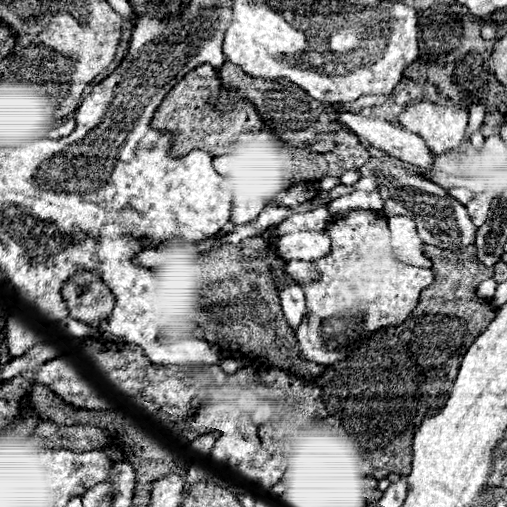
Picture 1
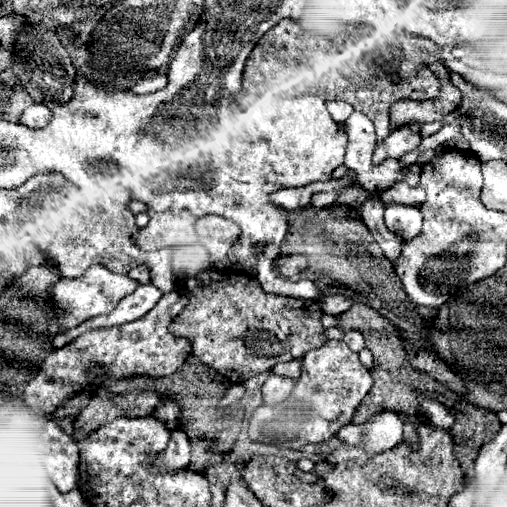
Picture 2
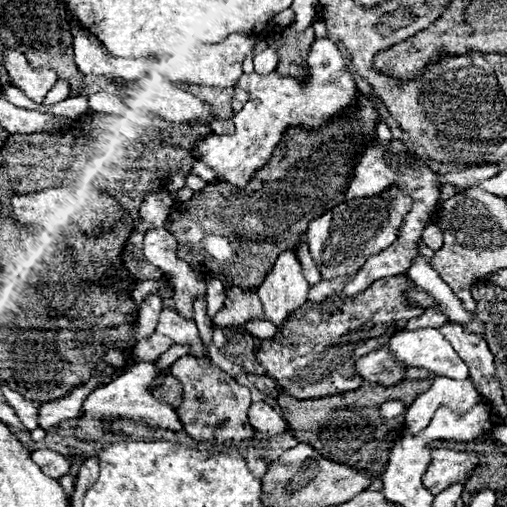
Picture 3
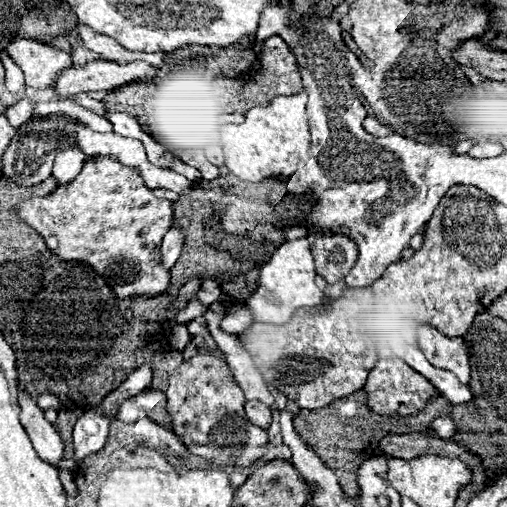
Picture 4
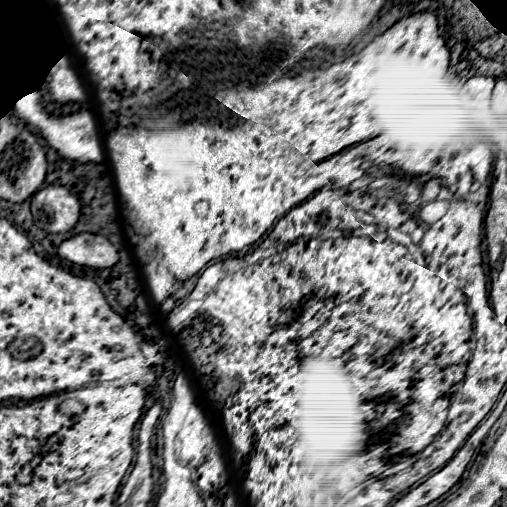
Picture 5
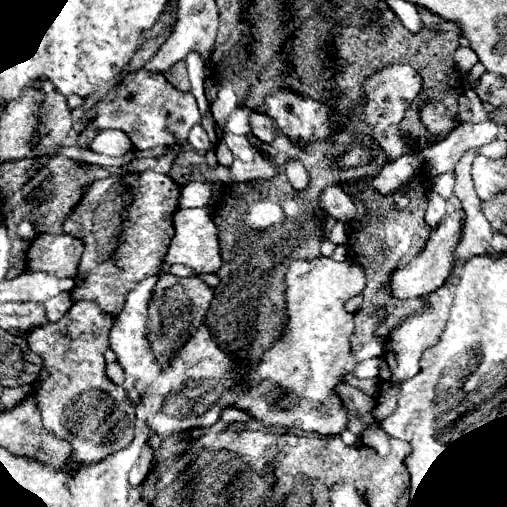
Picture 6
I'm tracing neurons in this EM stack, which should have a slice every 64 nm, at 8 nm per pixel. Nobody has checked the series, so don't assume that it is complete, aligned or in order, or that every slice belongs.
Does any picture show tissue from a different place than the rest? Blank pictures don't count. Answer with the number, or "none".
5

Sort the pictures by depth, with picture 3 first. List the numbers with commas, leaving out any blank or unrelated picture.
3, 6, 4, 1, 2

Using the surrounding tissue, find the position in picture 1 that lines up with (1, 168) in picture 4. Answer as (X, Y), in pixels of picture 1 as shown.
(469, 234)

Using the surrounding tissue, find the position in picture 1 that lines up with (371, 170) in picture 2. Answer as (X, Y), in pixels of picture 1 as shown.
(263, 225)

